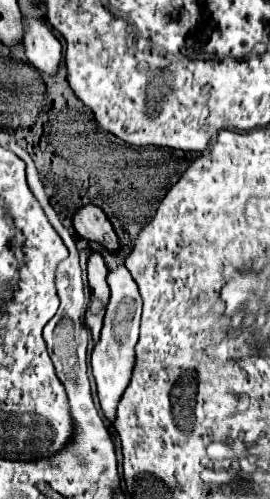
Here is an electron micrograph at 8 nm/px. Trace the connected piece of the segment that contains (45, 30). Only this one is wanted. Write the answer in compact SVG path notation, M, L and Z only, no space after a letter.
M24 20L24 48L32 66L48 76L58 74L62 44L42 20Z

